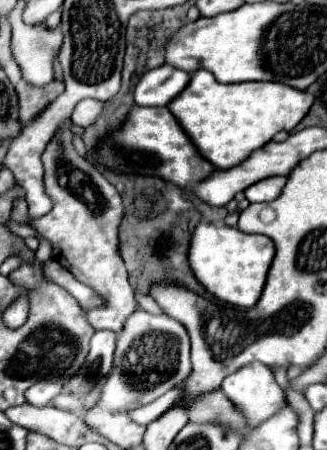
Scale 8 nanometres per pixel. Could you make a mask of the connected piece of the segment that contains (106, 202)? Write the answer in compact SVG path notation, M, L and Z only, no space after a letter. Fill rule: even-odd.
M61 125L59 133L55 133L55 137L51 139L51 143L47 145L47 149L43 153L45 193L51 197L53 209L47 215L43 215L41 219L35 219L35 223L31 223L31 227L35 227L35 231L41 233L51 243L53 259L59 261L59 265L65 267L77 281L91 287L103 299L101 307L83 311L89 325L121 333L127 317L135 311L135 295L133 295L133 289L127 281L127 271L125 271L123 259L119 255L119 225L121 225L123 215L125 215L123 199L119 197L117 189L103 177L103 173L99 173L99 169L95 169L89 161L85 161L73 149L71 137L73 137L73 133L69 131L69 125Z

